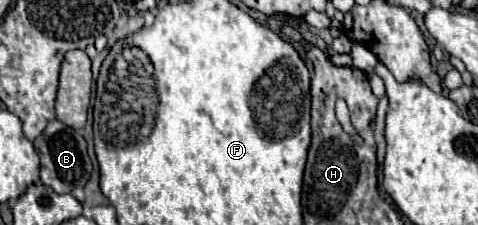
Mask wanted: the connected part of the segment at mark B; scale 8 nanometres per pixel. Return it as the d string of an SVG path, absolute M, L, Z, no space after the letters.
M51 121L45 131L33 141L39 157L41 157L41 181L57 193L71 193L75 187L85 187L91 175L91 159L87 155L85 139L71 127L61 121Z

